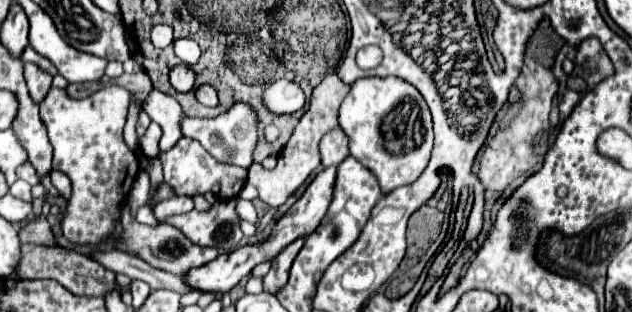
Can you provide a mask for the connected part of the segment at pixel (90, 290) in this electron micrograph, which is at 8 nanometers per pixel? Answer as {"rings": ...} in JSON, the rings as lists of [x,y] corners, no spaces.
{"rings":[[[24,244],[22,246],[22,260],[16,268],[16,274],[20,278],[56,278],[64,288],[78,296],[104,296],[104,292],[116,290],[116,274],[112,270],[106,270],[98,262],[90,260],[88,256],[64,248],[60,244]]]}

